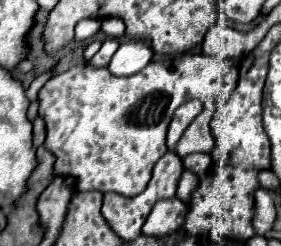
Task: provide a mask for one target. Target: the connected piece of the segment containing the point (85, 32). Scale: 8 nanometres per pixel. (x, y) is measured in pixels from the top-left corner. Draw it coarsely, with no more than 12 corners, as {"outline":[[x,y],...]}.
{"outline":[[86,18],[76,24],[76,40],[92,38],[102,18]]}

